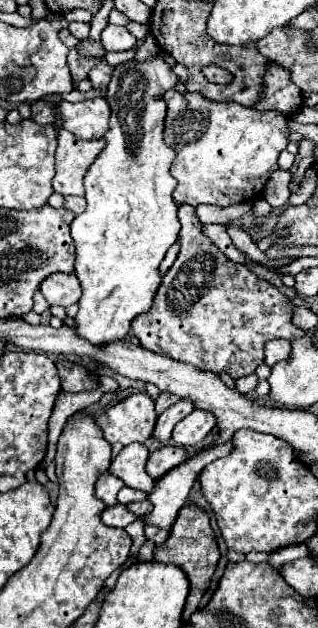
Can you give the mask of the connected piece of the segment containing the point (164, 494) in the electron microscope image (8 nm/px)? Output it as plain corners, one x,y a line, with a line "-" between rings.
228,440
226,444
216,444
216,446
202,448
200,452
192,454
186,462
178,464
178,466
176,466
176,468
172,468
168,474
164,474
162,478
158,478
158,480
154,482
152,492
148,494
148,500
154,504
154,510
152,510
150,514
142,516
142,522
144,522
146,526
156,526
156,528
162,528
162,530
170,530
170,528
172,528
172,524
174,524
174,522
176,522
176,518
178,518
180,508
184,506
184,502
186,502
188,494
190,494
190,488
192,488
192,486
194,486
194,482
198,480
198,476
200,476
202,468
204,468
206,464
210,464
210,462
214,462
214,460
222,458
222,456
228,456
232,450
234,450
232,440

